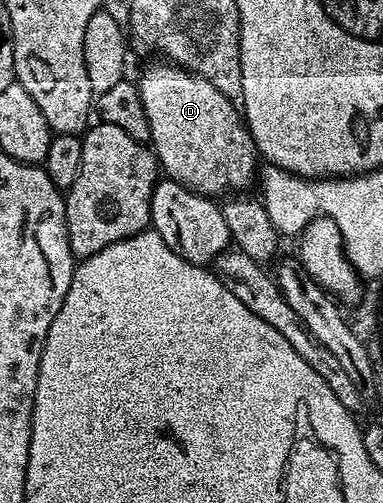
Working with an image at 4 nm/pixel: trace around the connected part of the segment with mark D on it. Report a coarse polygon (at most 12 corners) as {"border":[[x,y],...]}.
{"border":[[171,62],[138,87],[163,175],[247,193],[258,153],[241,109]]}

